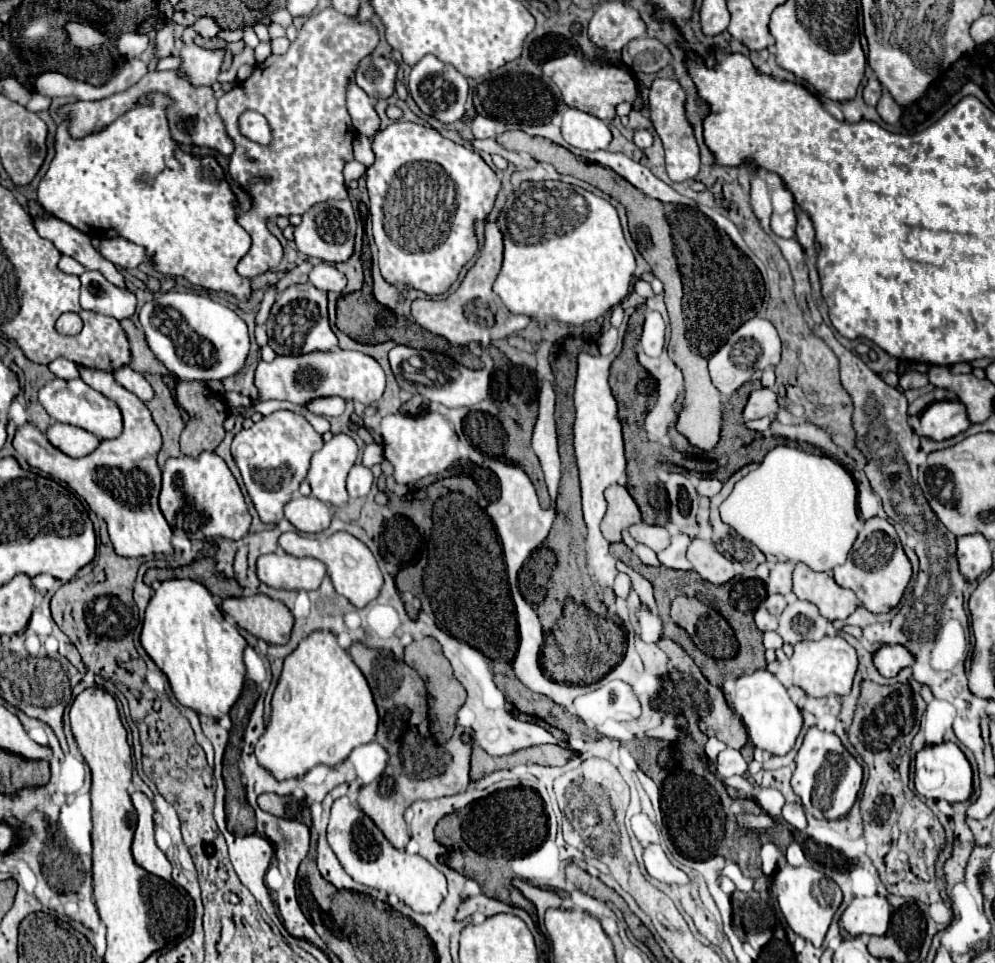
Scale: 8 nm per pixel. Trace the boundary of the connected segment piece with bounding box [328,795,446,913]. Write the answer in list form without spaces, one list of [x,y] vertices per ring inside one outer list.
[[[340,797],[332,805],[328,823],[328,843],[338,855],[344,871],[362,885],[378,891],[386,891],[386,902],[400,912],[400,903],[412,907],[418,913],[434,913],[442,899],[446,897],[446,877],[430,861],[420,855],[408,855],[390,845],[384,833],[374,825],[374,821],[348,797]]]

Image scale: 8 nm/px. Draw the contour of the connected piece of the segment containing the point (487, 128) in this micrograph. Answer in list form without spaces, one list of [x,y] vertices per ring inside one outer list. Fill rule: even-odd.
[[[476,117],[472,121],[472,133],[476,139],[484,139],[484,137],[492,137],[496,133],[496,123],[492,119],[486,119],[486,117]]]

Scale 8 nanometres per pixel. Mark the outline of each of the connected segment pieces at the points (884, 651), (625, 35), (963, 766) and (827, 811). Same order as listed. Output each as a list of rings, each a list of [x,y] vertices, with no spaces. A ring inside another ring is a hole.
[[[882,645],[874,655],[874,665],[884,677],[894,677],[900,669],[914,665],[914,653],[904,645]]]
[[[608,1],[594,11],[588,25],[590,41],[604,53],[620,51],[626,43],[636,37],[644,37],[646,27],[632,7],[620,1]]]
[[[942,743],[922,749],[916,755],[916,773],[914,773],[914,785],[920,795],[926,799],[946,799],[948,803],[962,803],[968,801],[974,787],[972,787],[972,767],[966,759],[966,755],[958,749],[956,743]]]
[[[812,727],[796,755],[796,771],[792,775],[792,789],[800,797],[804,811],[816,819],[844,819],[852,811],[858,791],[862,787],[862,767],[848,753],[836,733],[826,733]]]

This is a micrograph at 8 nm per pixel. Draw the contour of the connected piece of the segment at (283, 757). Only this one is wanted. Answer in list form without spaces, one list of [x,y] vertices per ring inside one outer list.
[[[314,631],[284,659],[284,669],[280,673],[278,685],[272,695],[272,713],[266,731],[256,743],[256,759],[268,769],[276,779],[300,777],[318,763],[338,765],[342,763],[356,745],[368,743],[376,735],[378,709],[368,687],[366,677],[352,661],[352,657],[336,643],[330,631]]]

